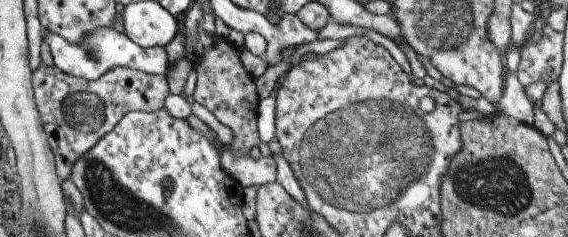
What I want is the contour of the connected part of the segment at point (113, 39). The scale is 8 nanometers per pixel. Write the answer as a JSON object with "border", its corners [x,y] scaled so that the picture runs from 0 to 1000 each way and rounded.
{"border":[[[173,118],[158,152],[151,152],[151,177],[141,194],[123,186],[104,143],[83,135],[76,143],[81,186],[88,203],[99,274],[113,312],[141,325],[160,346],[173,338],[185,304],[204,283],[239,291],[254,308],[269,316],[287,316],[296,287],[296,228],[290,198],[250,203],[234,169],[229,169],[213,122],[206,118]]]}

